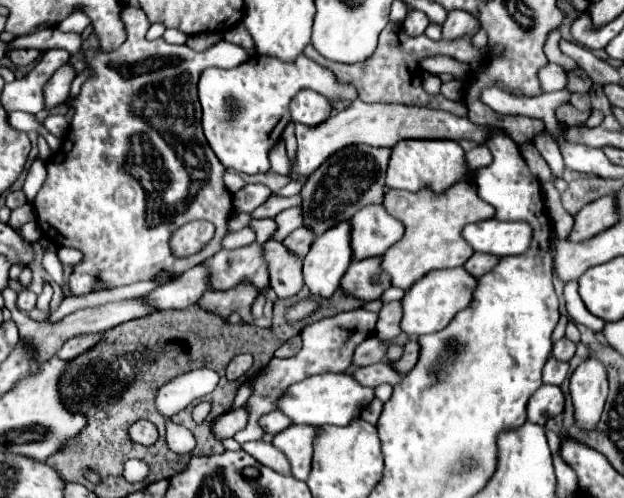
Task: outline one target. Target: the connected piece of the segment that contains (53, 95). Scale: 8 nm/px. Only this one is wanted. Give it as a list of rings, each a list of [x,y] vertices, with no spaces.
[[[66,64],[54,72],[54,76],[44,84],[44,108],[50,112],[58,104],[66,102],[70,92],[70,82],[74,80],[74,70]]]

